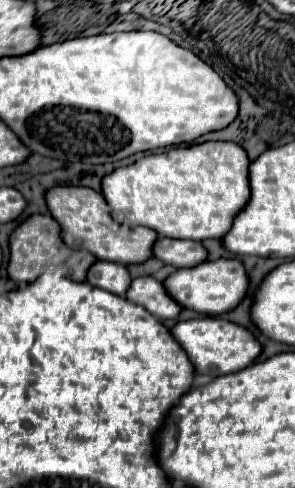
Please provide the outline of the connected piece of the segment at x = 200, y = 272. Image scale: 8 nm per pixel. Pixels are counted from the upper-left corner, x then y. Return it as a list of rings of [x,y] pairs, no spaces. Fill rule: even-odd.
[[[219,258],[207,260],[193,268],[179,268],[177,272],[169,274],[163,280],[167,294],[183,308],[201,312],[201,314],[225,314],[239,304],[239,300],[247,294],[247,274],[239,260],[233,258]]]

